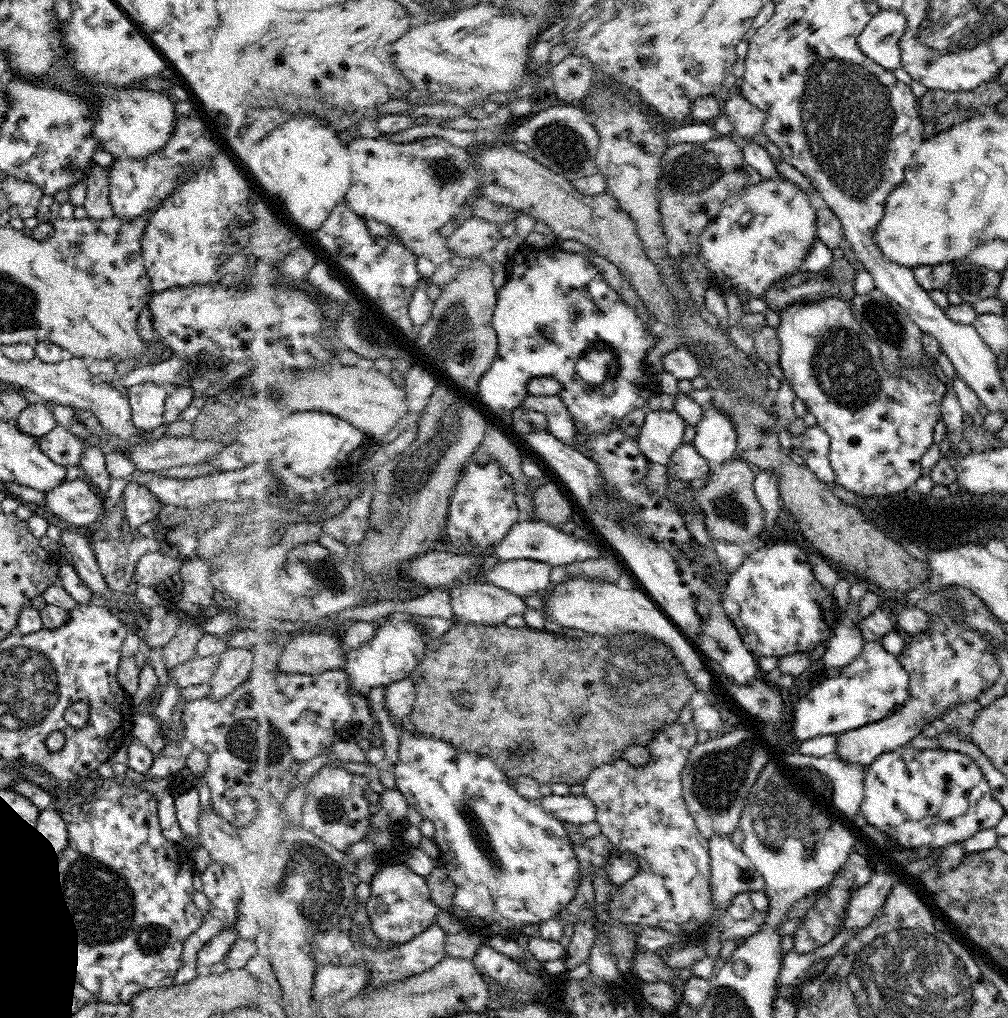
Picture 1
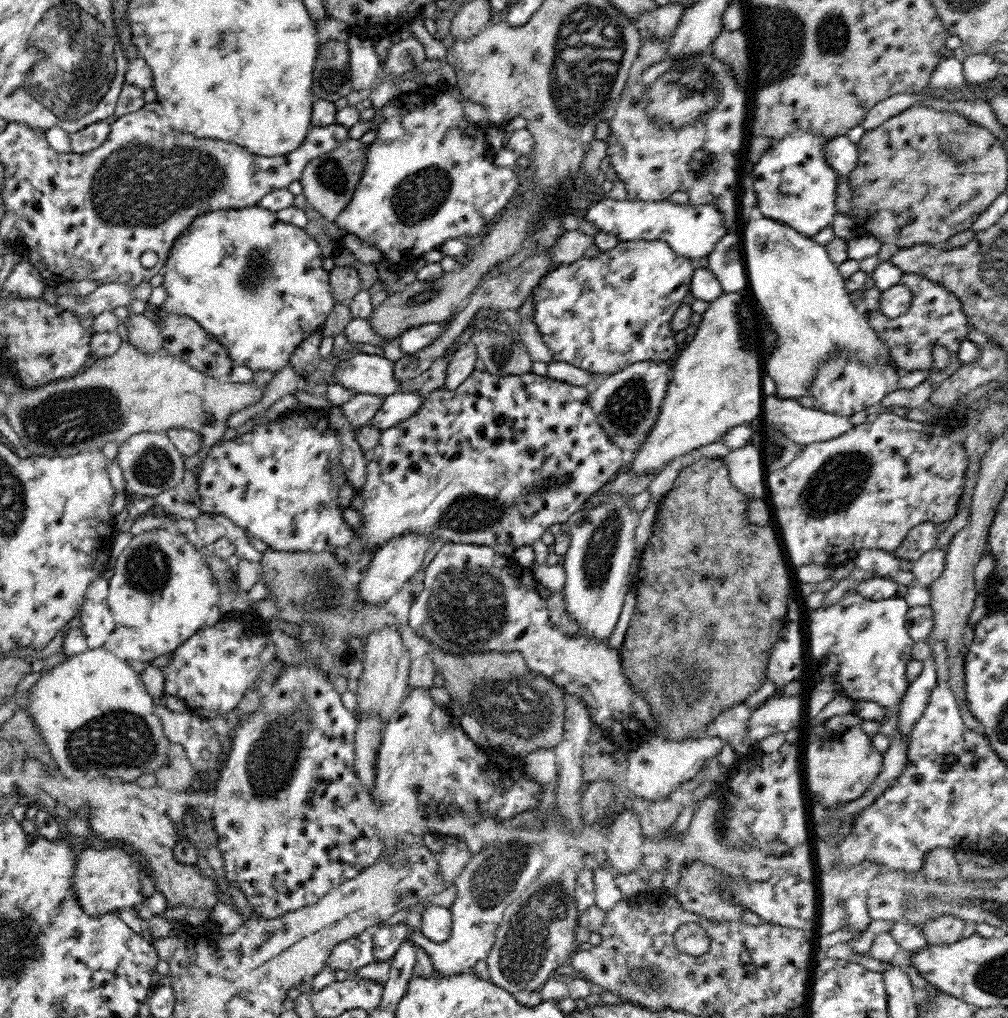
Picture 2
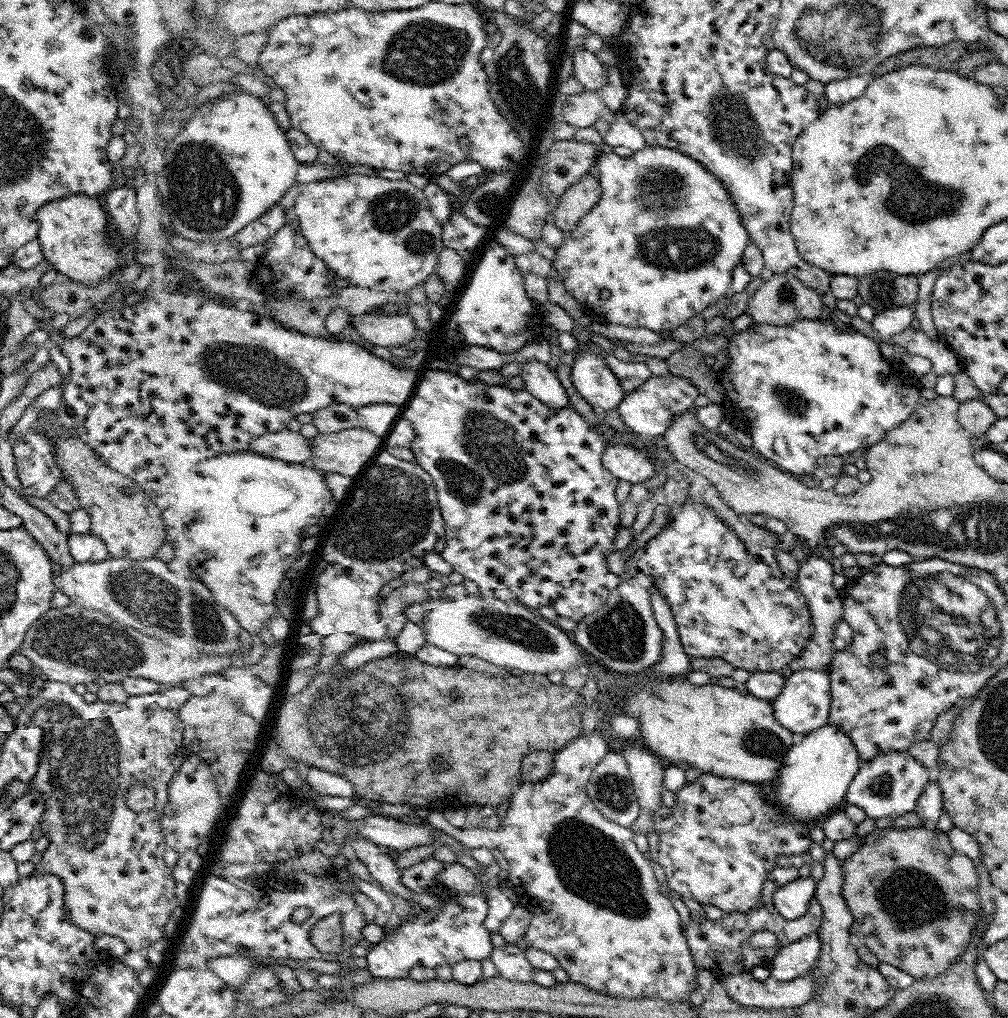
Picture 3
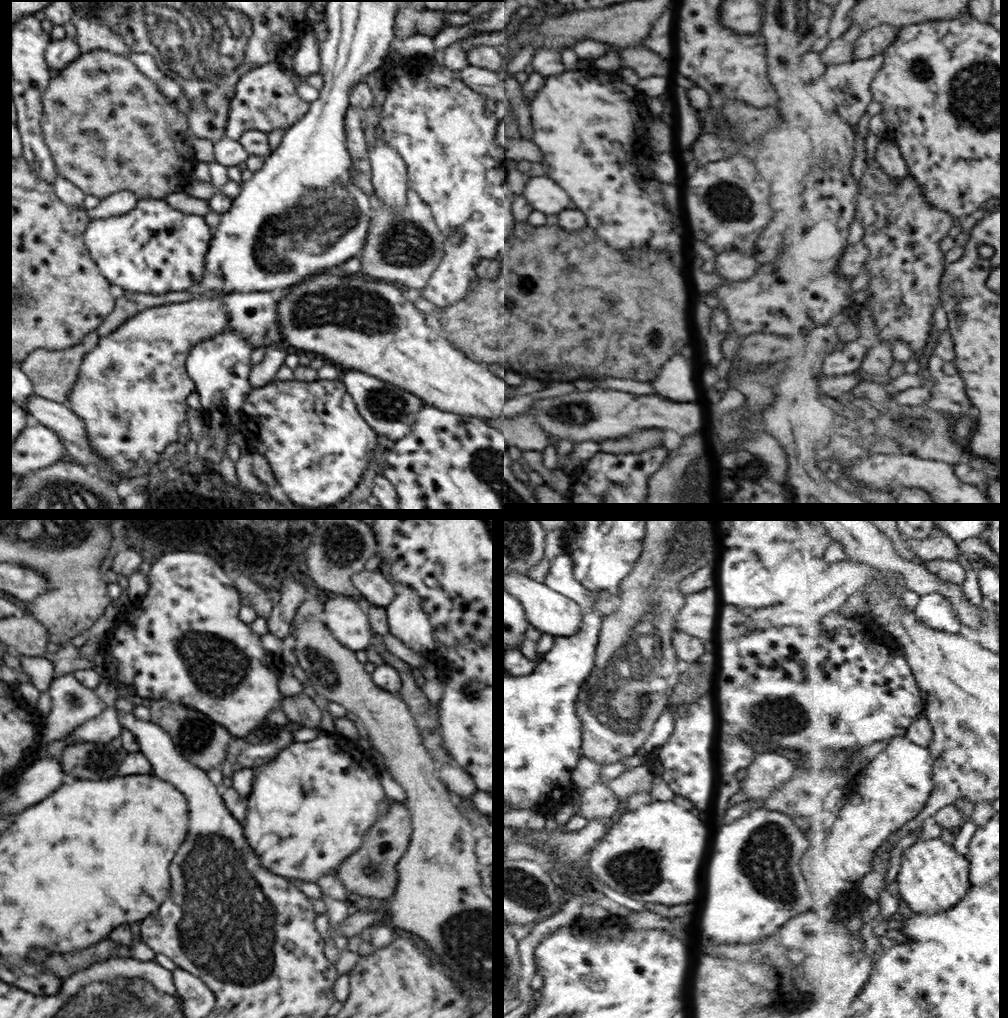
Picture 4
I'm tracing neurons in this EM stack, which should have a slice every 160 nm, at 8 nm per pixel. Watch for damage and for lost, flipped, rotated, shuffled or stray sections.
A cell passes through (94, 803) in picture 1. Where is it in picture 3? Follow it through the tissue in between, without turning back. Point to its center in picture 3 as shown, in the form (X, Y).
(36, 951)

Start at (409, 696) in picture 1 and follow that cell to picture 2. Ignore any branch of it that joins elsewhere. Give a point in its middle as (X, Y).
(732, 724)

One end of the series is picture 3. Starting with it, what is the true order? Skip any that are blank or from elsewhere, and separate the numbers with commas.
3, 2, 4, 1

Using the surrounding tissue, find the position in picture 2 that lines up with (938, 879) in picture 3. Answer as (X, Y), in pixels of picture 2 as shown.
(903, 157)

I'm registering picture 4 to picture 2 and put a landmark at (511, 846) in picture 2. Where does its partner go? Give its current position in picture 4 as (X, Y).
(814, 454)

